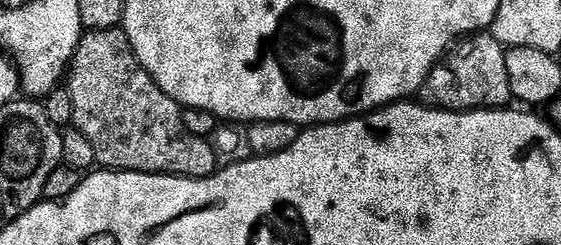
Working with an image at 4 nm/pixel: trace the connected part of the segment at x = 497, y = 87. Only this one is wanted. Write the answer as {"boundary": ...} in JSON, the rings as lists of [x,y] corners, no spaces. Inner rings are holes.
{"boundary":[[[477,34],[458,43],[430,70],[419,93],[420,103],[427,108],[442,108],[444,112],[476,112],[478,108],[506,107],[514,99],[505,61],[506,51],[506,45],[492,34]]]}

